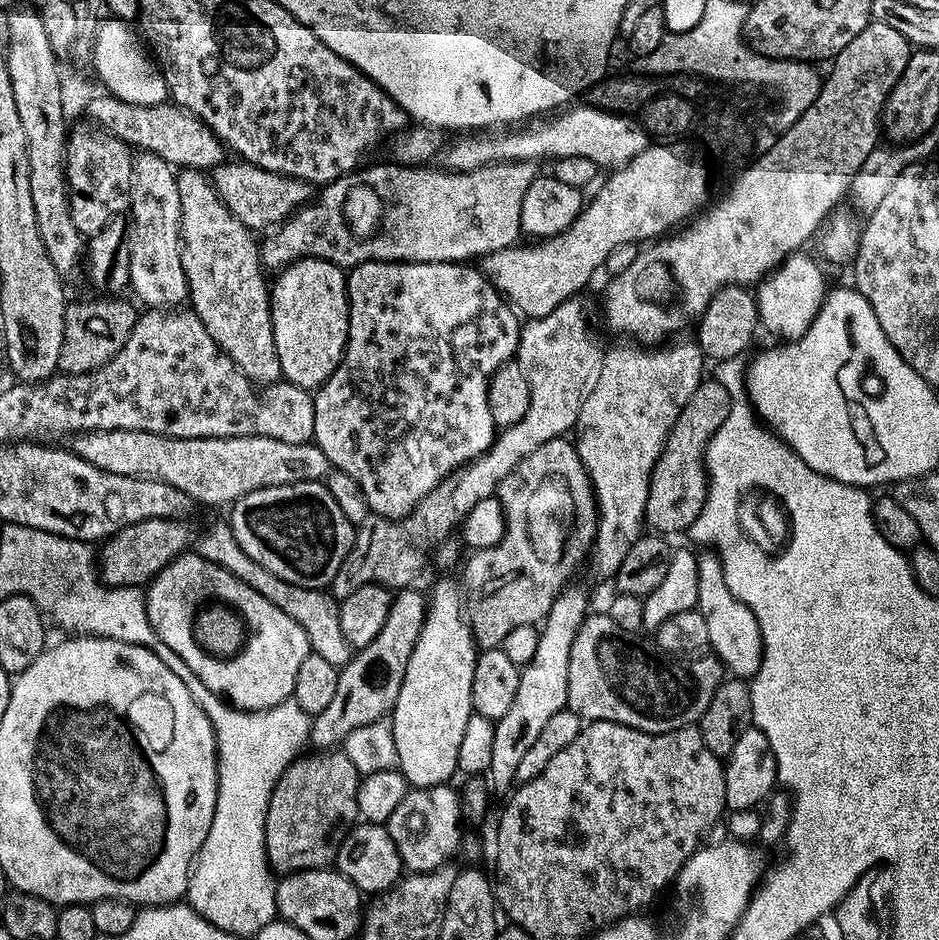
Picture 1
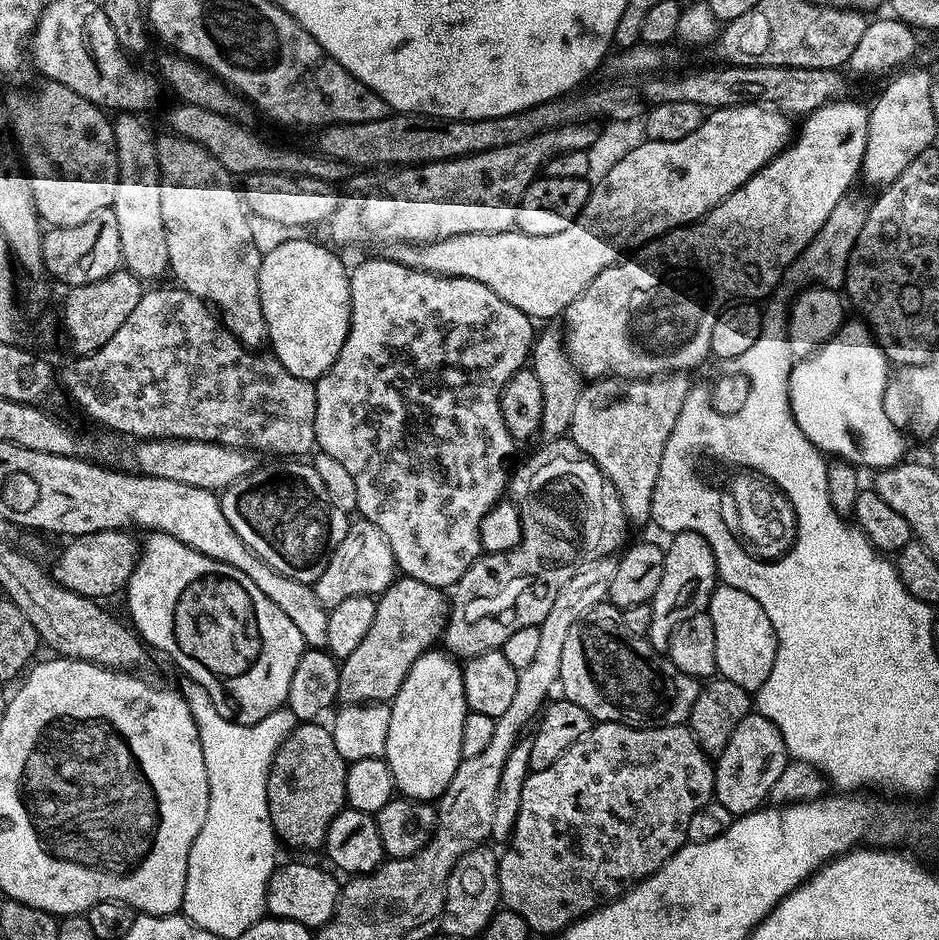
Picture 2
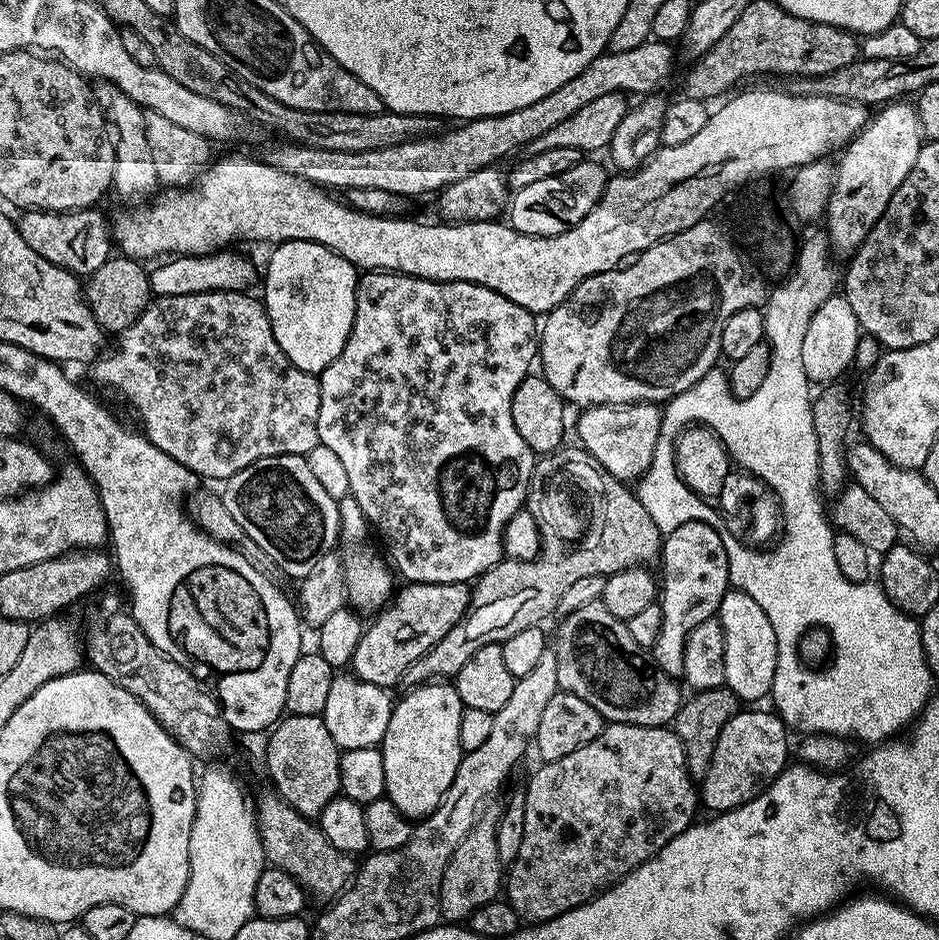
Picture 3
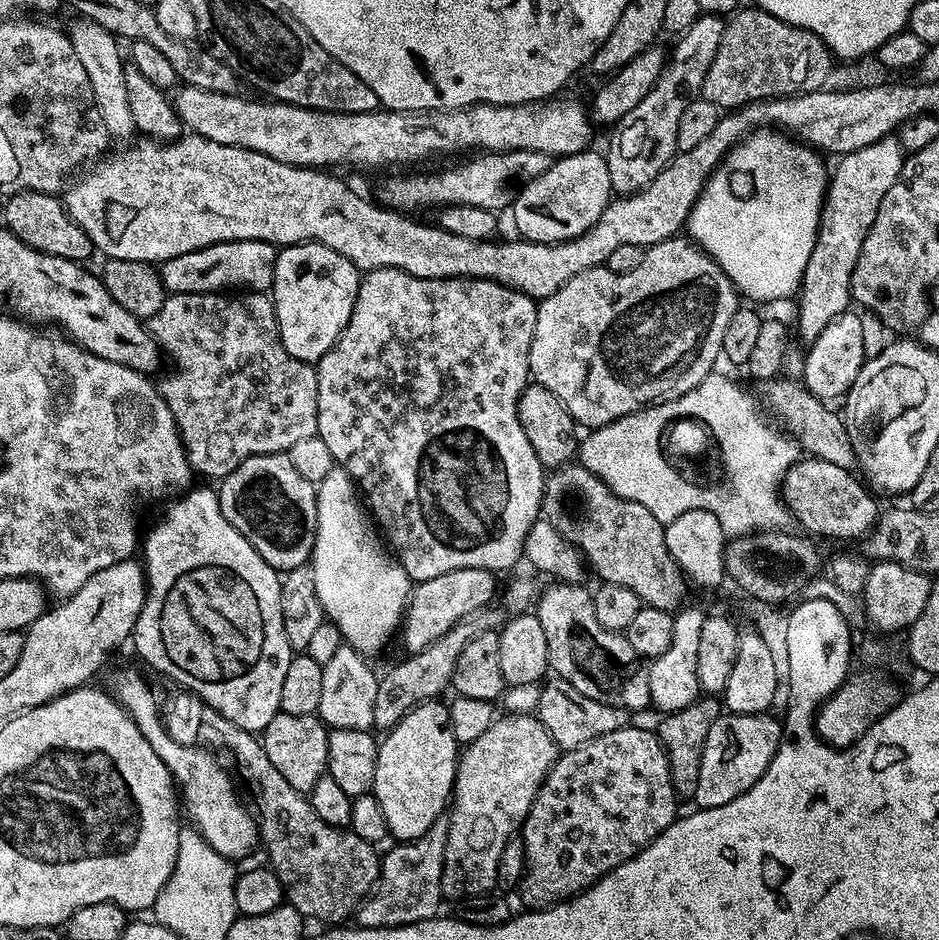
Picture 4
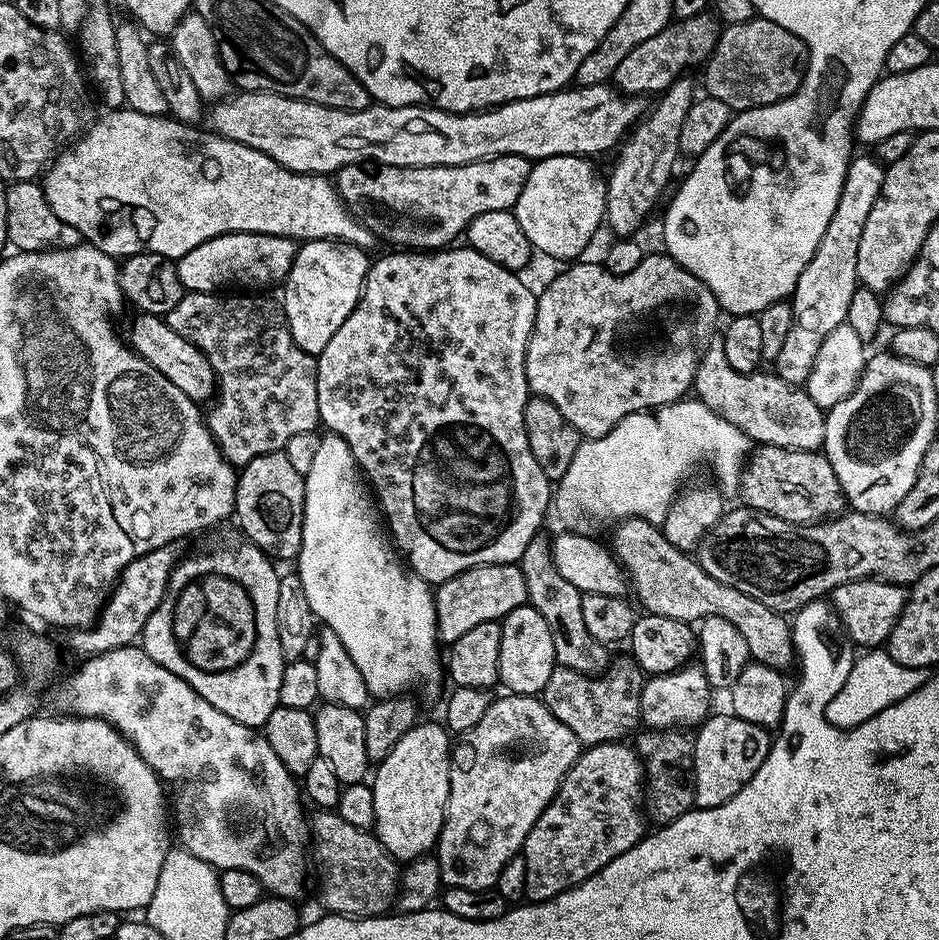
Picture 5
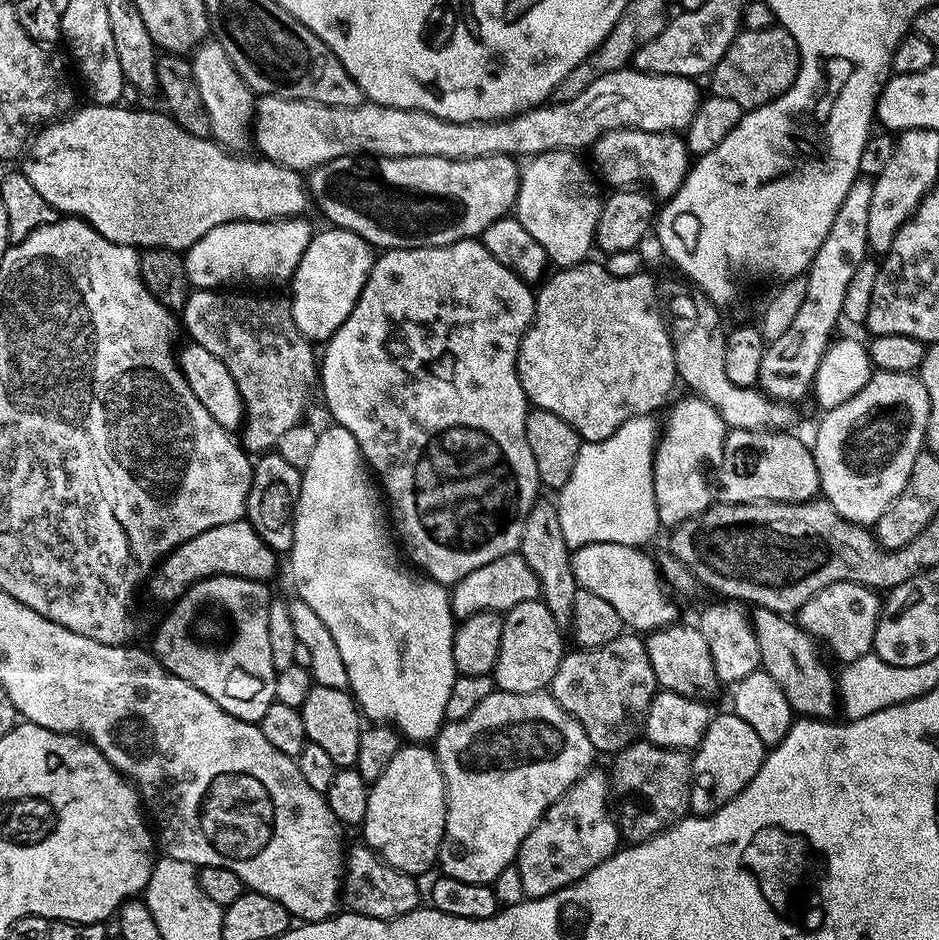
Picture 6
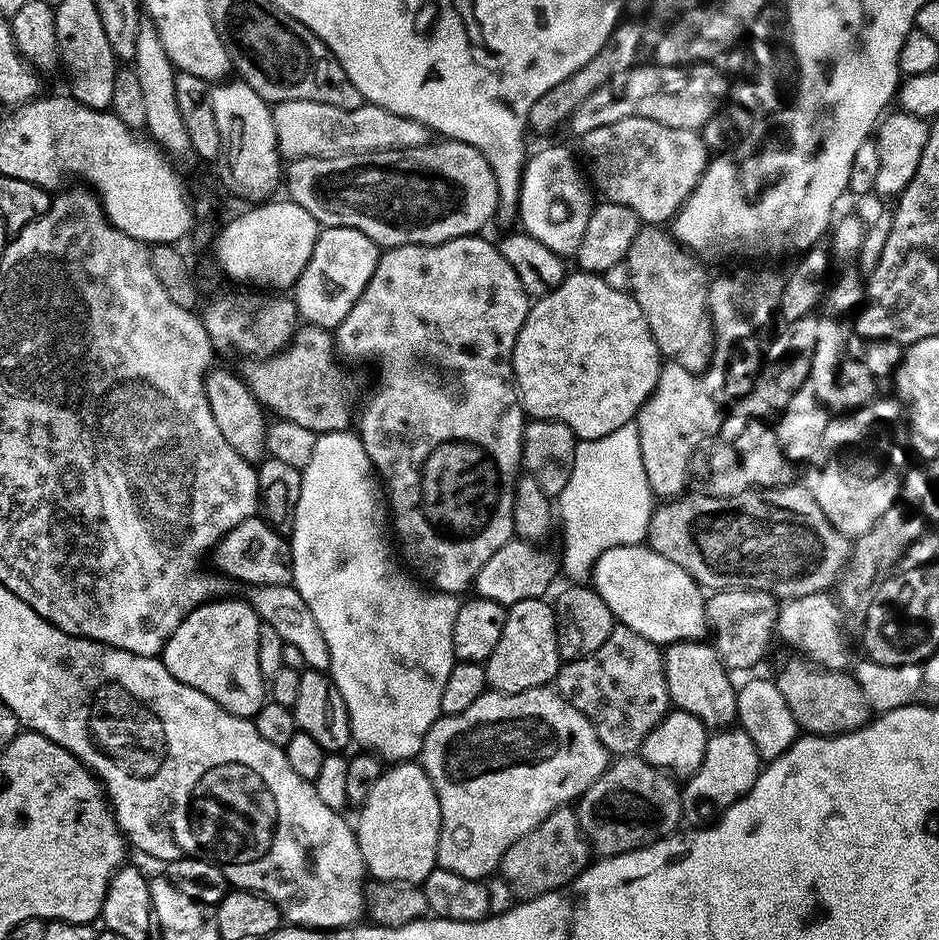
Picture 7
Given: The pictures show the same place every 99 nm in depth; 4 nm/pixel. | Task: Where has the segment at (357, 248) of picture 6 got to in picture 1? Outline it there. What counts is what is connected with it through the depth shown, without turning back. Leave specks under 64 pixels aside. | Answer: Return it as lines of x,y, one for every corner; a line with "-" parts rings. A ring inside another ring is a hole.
305,256
303,260
296,260
288,265
287,268
279,269
280,276
270,284
270,299
272,301
272,325
274,326
274,346
278,346
278,362
280,363
281,377
287,383
298,386
299,388
307,388
315,390
321,384
325,384
330,378
330,374
334,374
334,370
339,366
340,359
344,357
344,348
348,345
348,277
345,269
339,268
336,264
331,264
325,260
318,258
310,258

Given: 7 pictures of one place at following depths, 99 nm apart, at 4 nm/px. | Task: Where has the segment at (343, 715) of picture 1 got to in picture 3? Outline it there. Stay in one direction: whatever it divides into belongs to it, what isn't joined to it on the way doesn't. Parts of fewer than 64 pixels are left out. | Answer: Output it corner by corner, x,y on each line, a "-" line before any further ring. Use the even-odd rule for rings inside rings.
413,584
403,585
405,588
395,593
383,608
375,613
372,625
363,629
357,649
354,650
350,663
351,675
362,682
370,682
379,688
391,689
395,680
399,681
404,671
422,654
426,654
468,611
472,603
472,593
468,584

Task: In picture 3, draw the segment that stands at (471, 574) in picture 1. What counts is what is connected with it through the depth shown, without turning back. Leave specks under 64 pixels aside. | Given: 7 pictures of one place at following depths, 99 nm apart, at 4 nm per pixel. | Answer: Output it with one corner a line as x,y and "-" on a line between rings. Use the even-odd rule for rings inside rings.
569,446
561,447
559,450
555,452
549,452
547,454
541,455
539,459
537,459
536,465
532,467
532,477
530,478
530,482
528,483
528,498
526,501
526,510
531,516
534,518
534,522
538,526
538,534
540,535
540,553
536,555
532,560
509,560
507,558
501,559
500,563
494,565
490,570
486,570
482,575
477,576
474,583
471,585
470,591
472,593
472,603
468,605
468,611
464,613
464,617
460,619
458,623
454,626
454,630
450,630
450,634
446,634
446,638
442,638
442,642
438,642
433,648
431,648
426,654
422,654
422,658
418,658
418,662
414,662
410,667
404,671
404,675
402,677
403,683
408,683
408,686
419,686
421,684
427,684
429,682
439,681
441,678
455,678
458,674
458,670
462,670
462,666
466,666
466,661
470,659
471,656
475,654
478,650
482,650
482,646
486,646
487,644
503,644
506,638
514,638
514,634
518,634
518,630
526,630
527,628
537,627
541,622
540,620
544,620
548,615
553,611
554,613
559,609
560,599
562,598
562,594
566,590
566,586
571,586
572,583
575,582
578,578
588,578
590,576
609,576
610,574
614,574
618,570
626,570
627,568
638,568
641,566
652,566
652,563
659,561
662,556
662,533
658,526
654,526
654,518
650,518
650,514
646,514
646,506
642,506
642,502
640,501
639,495
635,491
632,492
627,483
622,480
616,480
612,477
612,475
607,472
606,469
601,468
599,464
596,463
595,460
592,459
592,456
589,452
584,451
583,447
575,446
576,448
568,448

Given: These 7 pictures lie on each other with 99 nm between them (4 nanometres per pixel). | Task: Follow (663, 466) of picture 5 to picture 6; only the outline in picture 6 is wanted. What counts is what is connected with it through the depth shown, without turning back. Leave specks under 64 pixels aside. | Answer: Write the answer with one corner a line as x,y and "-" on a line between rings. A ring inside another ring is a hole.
635,416
610,438
581,443
578,458
574,462
574,470
570,470
570,479
566,486
558,490
560,500
555,501
558,518
562,518
562,534
566,538
569,549
581,548
584,544
597,544
598,542
614,542
622,546
640,548
648,546
656,536
656,531
661,531
662,525
658,518
658,510
654,502
654,454
658,447
658,424
652,416

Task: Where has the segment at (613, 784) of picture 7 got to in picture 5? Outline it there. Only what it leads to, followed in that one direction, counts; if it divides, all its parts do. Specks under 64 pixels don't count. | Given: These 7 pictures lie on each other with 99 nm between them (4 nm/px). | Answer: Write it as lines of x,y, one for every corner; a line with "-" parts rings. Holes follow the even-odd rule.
650,728
641,731
635,737
635,740
634,747
640,753
640,759
644,761
647,815
651,819
653,816
657,820
655,823
663,826
669,824
672,820
676,820
682,814
692,811
694,807
694,781
692,779
693,737
684,730

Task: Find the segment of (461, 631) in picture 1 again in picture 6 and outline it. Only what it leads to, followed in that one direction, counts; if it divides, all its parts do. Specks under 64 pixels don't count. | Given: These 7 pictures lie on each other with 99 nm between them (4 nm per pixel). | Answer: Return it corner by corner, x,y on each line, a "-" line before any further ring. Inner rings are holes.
412,742
407,746
402,746
398,750
398,754
394,754
394,759
390,762
390,766
386,766
386,770
382,774
382,778
374,781
368,790
368,801
366,802
366,818
362,825
363,843
367,844
376,855
381,856
384,863
390,865
391,868
397,868
398,871
404,872
407,876
423,877
423,872
428,872
437,863
440,854
440,843
444,837
444,823
446,822
446,798
444,797
444,779
442,778
442,770
436,761
435,751
431,747
425,746
420,742

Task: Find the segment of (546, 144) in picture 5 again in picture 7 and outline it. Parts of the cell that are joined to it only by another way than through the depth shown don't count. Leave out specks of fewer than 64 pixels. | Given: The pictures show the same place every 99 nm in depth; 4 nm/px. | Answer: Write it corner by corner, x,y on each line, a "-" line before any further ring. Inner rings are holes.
645,62
638,68
610,78
578,110
574,110
570,128
582,138
598,126
618,122
618,118
637,116
674,126
678,130
700,130
714,113
725,107
730,96
730,81
723,71
716,69
715,63
687,64
686,66
661,66
655,62
-
282,100
273,107
272,117
281,157
289,161
307,156
347,156
350,152
406,150
430,143
430,133
422,122
402,118
402,114
382,110
367,102
358,110
342,110
322,102

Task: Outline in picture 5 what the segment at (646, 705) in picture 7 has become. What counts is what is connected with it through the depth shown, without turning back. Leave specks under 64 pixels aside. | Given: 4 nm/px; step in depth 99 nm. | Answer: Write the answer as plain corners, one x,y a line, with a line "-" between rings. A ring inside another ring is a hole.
625,658
614,668
607,674
587,676
585,672
557,666
554,674
550,674
550,682
546,682
542,693
544,705
548,707
550,714
554,714
554,718
558,718
558,722
574,730
581,745
624,742
629,739
628,735
631,737
641,727
640,699
645,673
641,672
631,658

